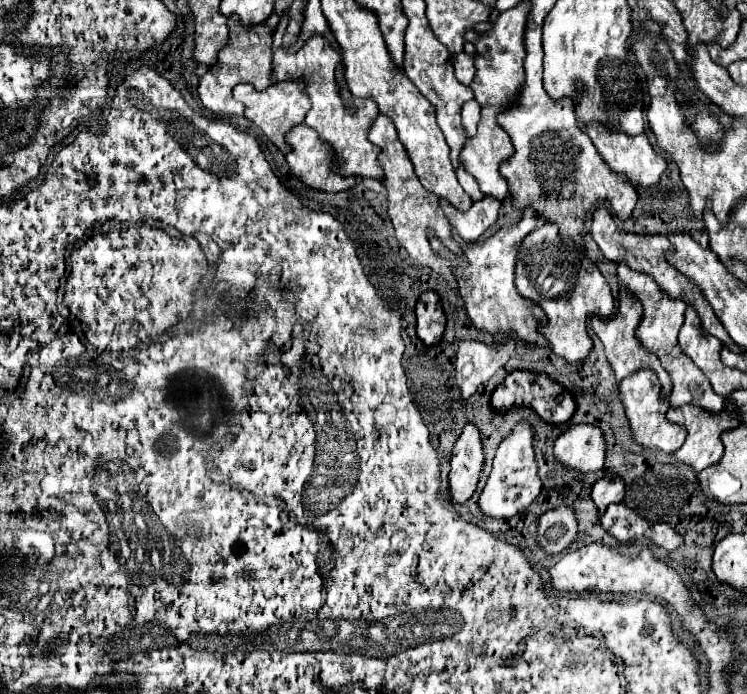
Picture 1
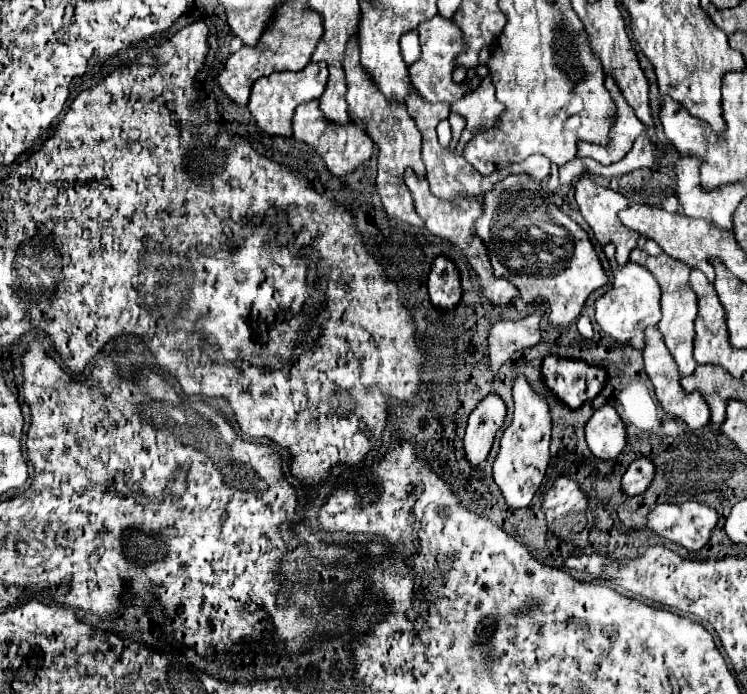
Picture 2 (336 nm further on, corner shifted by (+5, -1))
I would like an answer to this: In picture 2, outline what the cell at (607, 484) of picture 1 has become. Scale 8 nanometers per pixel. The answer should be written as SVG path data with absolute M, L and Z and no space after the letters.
M646 456L636 458L628 466L626 474L622 476L622 490L628 496L642 494L650 486L650 482L654 480L654 472L656 472L656 468L654 468L654 462L650 458L646 458Z

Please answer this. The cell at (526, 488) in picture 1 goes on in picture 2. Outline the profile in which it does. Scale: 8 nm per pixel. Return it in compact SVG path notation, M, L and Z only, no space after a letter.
M518 376L514 382L514 418L504 430L500 440L500 452L494 460L494 480L502 490L508 506L524 508L540 488L548 462L550 462L550 430L552 418L546 400L534 392L526 376Z

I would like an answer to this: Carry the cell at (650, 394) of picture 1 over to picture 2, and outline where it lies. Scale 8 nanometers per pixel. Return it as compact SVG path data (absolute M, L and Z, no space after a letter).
M648 326L646 328L646 348L644 348L644 364L646 364L646 374L652 380L654 388L656 388L656 396L664 408L664 412L678 416L680 420L684 420L690 428L702 428L710 422L710 408L704 400L704 396L700 392L684 392L684 388L680 386L680 374L678 374L678 366L674 362L674 358L670 356L670 350L666 348L662 334L656 326Z

